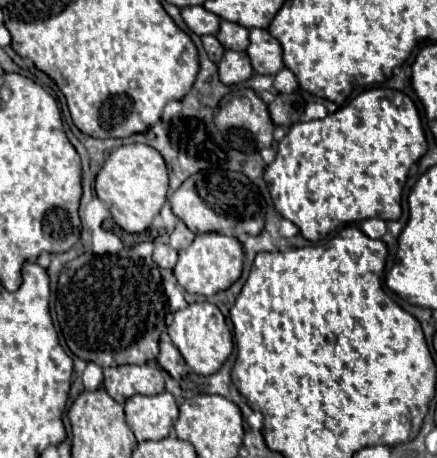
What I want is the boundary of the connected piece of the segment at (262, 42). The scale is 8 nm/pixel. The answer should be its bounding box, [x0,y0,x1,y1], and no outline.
[246,28,284,76]

